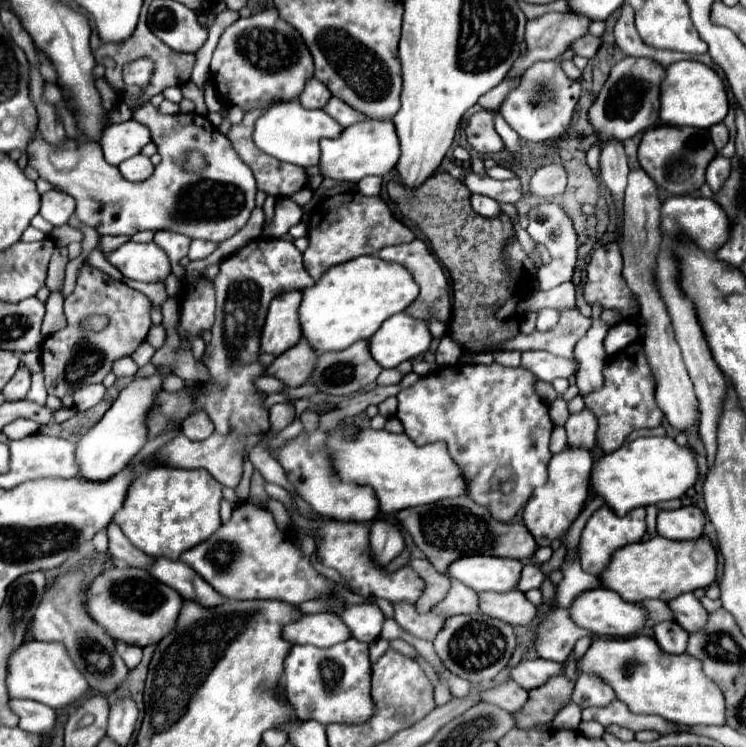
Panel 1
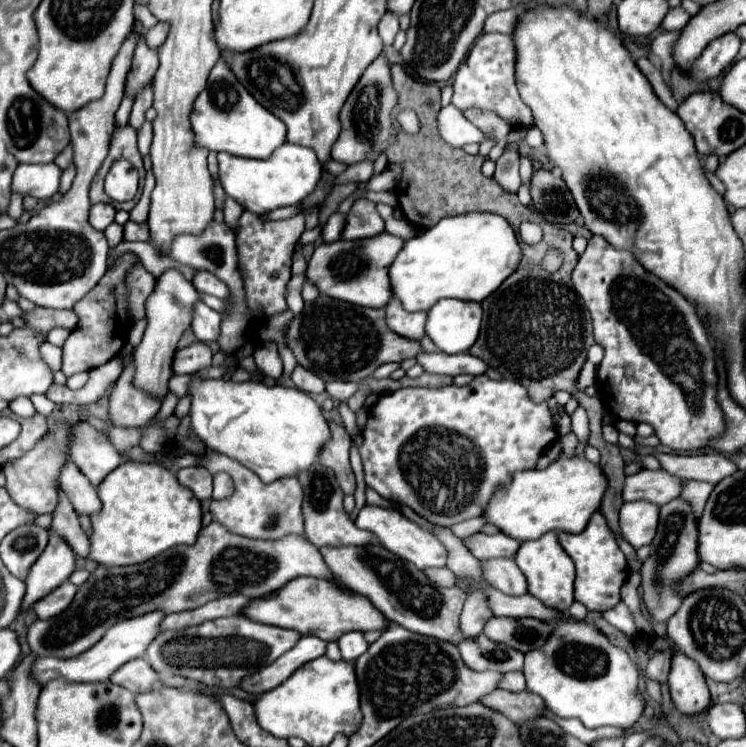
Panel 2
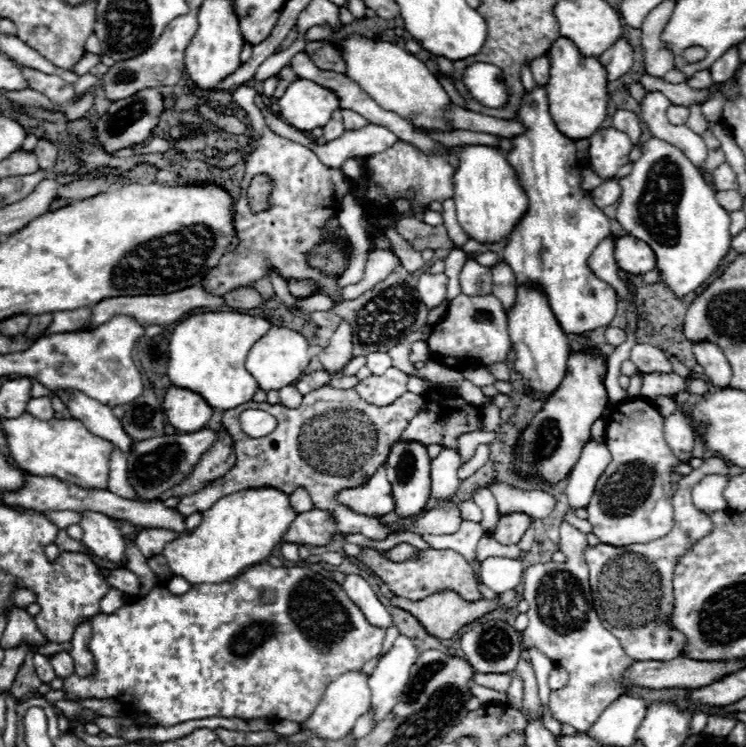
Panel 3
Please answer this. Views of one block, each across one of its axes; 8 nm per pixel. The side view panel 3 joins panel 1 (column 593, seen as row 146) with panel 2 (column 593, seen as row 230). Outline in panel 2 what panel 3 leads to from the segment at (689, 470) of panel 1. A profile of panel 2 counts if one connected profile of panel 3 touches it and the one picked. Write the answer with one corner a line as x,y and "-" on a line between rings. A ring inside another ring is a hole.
560,456
544,470
516,472
508,486
502,486
492,494
484,520
494,524
502,534
514,540
534,540
546,532
582,532
590,516
598,510
606,492
606,478
598,464
586,458

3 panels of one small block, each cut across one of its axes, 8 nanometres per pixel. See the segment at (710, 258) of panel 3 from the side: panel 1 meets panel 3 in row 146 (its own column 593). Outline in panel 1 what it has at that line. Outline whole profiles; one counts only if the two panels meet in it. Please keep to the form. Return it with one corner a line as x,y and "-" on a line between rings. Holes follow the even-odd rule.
634,634
632,638
600,638
578,660
576,674
592,674
610,684
616,698
632,710
632,714
658,714
664,720
680,724
724,724
724,696
720,688
706,678
700,660
690,654
662,652
654,638

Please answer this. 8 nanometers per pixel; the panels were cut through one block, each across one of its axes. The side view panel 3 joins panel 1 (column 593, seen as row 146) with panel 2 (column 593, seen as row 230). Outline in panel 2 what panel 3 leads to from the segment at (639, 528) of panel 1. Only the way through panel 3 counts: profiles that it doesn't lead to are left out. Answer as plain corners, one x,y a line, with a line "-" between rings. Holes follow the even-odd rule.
594,512
586,530
580,534
558,534
560,546
568,552
568,556
576,564
576,584
574,596
582,602
588,610
608,610
620,602
620,586
624,584
626,572
626,558
616,544
614,534
610,532
606,518
600,512

